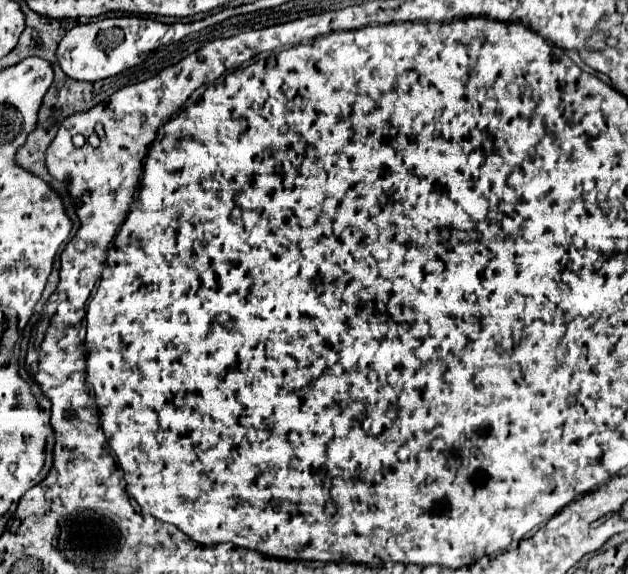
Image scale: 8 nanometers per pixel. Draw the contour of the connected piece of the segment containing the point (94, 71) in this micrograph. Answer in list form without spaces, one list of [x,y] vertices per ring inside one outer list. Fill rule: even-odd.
[[[137,16],[105,18],[99,22],[79,24],[71,28],[59,42],[57,62],[69,78],[97,82],[135,66],[141,54],[159,48],[167,28],[169,28],[167,24],[161,24],[151,18],[137,18]]]

